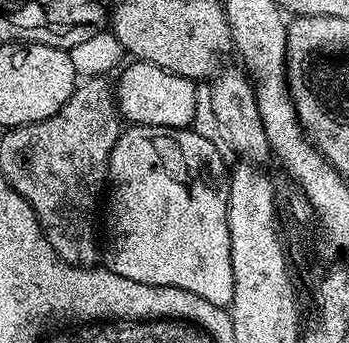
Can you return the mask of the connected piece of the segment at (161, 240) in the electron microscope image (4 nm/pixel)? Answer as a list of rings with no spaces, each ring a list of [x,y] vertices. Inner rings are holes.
[[[131,125],[120,132],[117,143],[109,155],[109,167],[107,168],[111,209],[115,212],[115,229],[119,233],[111,233],[107,237],[106,268],[111,269],[117,275],[125,275],[125,279],[133,279],[137,283],[181,287],[193,295],[201,295],[201,299],[209,299],[209,303],[214,305],[230,306],[233,299],[233,263],[231,262],[231,240],[229,239],[229,223],[227,222],[229,165],[223,162],[218,148],[220,149],[220,146],[214,140],[203,138],[195,133],[191,127],[170,129],[160,125]]]

